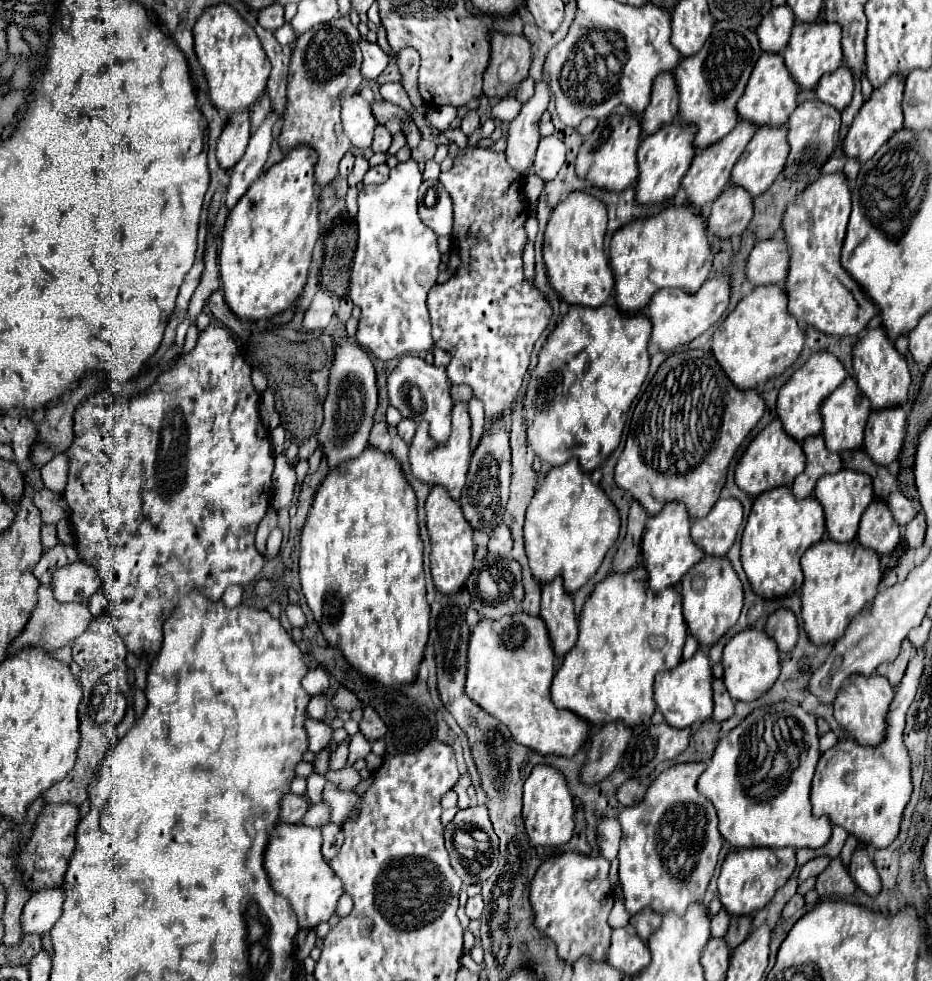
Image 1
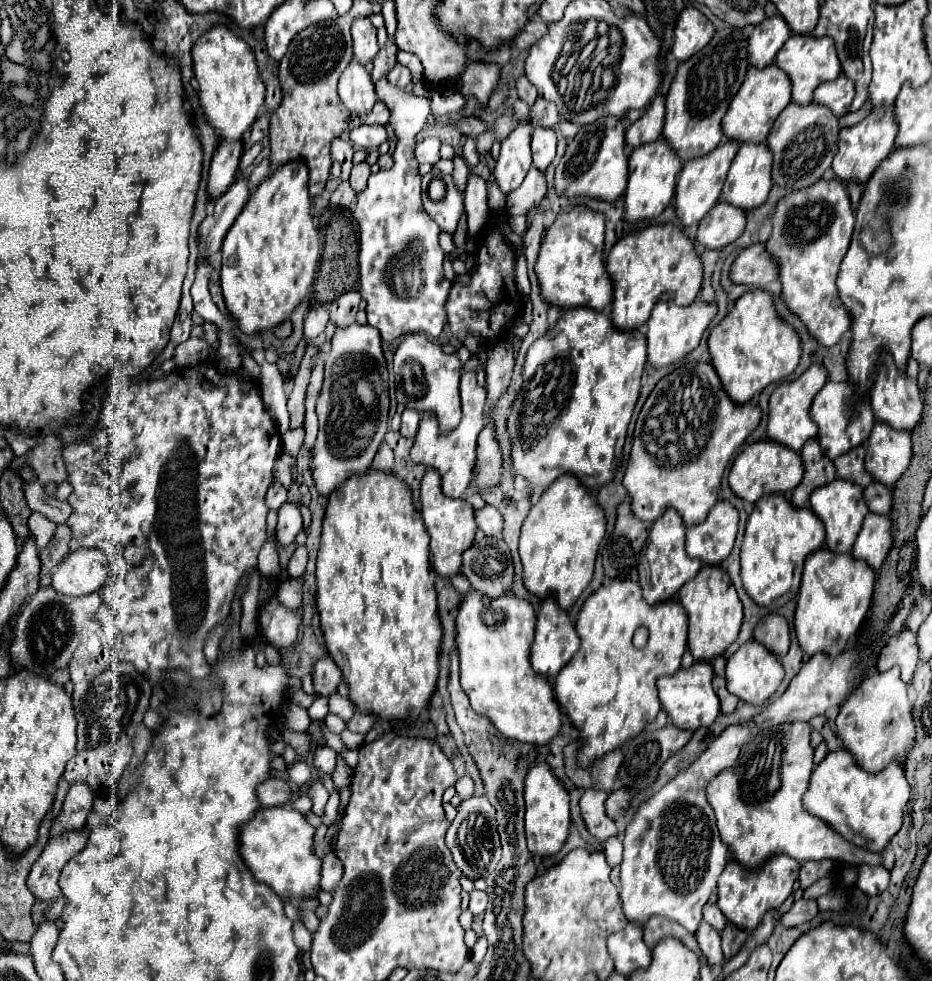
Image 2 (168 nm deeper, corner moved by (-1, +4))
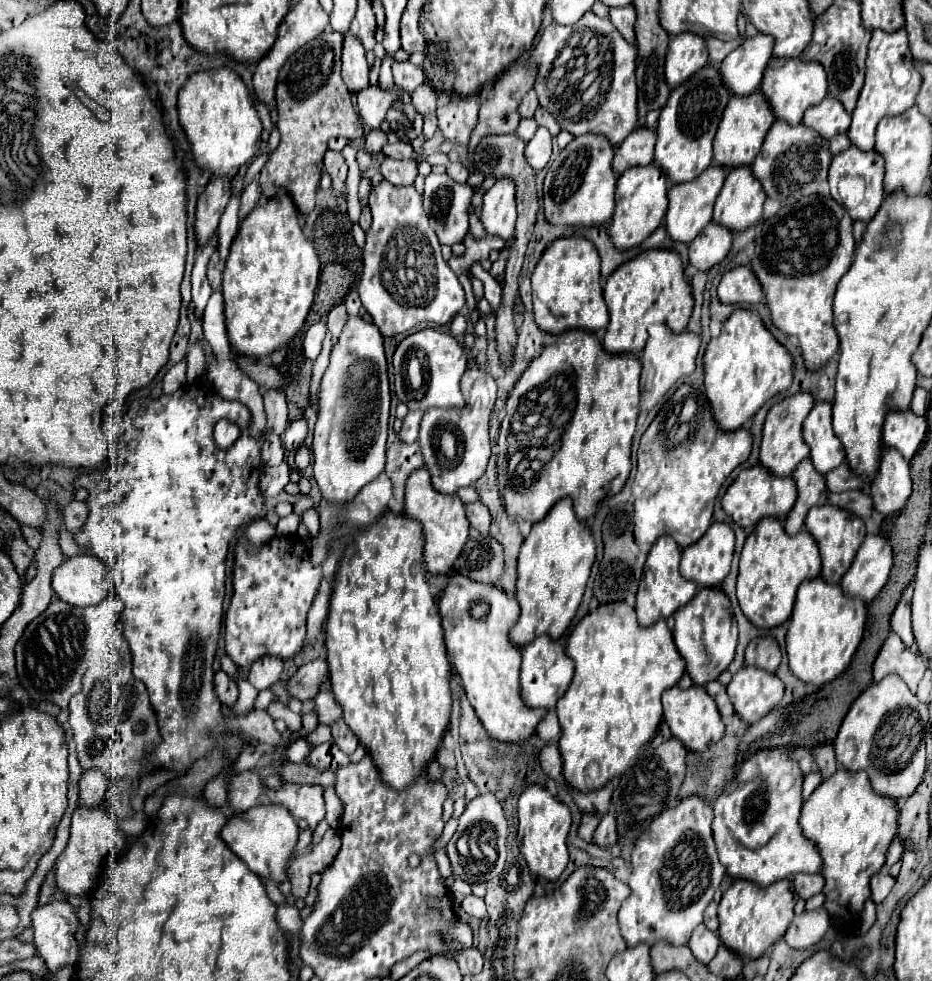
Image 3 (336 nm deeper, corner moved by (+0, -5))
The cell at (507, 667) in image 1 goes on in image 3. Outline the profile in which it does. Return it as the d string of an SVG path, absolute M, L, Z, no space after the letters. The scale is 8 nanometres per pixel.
M451 574L449 582L439 594L439 612L443 618L443 628L445 628L445 644L449 652L449 662L459 674L465 694L477 712L477 718L485 726L491 738L503 740L503 742L523 742L529 736L535 734L535 728L543 714L547 710L533 710L527 708L525 702L521 700L519 694L519 666L521 666L521 648L513 646L509 642L509 630L517 622L519 616L519 604L515 598L509 598L503 590L495 586L481 586L481 582L473 582L469 576L463 574Z

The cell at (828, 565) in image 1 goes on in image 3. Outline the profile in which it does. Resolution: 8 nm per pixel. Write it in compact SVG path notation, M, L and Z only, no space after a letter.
M821 578L803 582L797 590L793 616L787 628L787 660L795 678L805 684L825 686L839 678L851 664L865 628L865 602L841 594L841 586L823 582Z

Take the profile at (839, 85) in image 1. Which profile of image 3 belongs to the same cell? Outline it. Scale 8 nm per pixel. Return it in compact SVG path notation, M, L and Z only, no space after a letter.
M827 96L823 102L819 102L817 106L811 106L805 112L803 124L813 128L815 132L819 132L823 138L829 140L835 134L847 132L847 128L851 124L851 114L845 112L845 108L841 106L841 102L837 98Z

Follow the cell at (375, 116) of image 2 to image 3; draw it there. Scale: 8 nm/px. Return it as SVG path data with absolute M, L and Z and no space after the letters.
M375 84L361 90L357 94L357 100L359 100L359 116L365 122L365 126L379 128L399 96L401 96L401 90L397 86L389 90L381 90L381 86Z

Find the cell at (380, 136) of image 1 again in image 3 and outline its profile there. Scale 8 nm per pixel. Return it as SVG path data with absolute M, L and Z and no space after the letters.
M371 130L365 136L365 150L371 154L379 154L385 144L387 144L387 134L383 130Z

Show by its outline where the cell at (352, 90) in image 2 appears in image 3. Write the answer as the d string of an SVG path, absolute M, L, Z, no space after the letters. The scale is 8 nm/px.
M351 32L343 34L343 80L351 92L361 92L369 86L365 48L361 46L361 40Z

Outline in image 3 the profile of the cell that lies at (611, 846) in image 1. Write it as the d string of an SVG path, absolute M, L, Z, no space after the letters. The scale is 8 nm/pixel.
M583 814L581 824L579 824L579 830L577 830L579 838L583 838L585 842L591 842L597 824L599 824L599 816L597 814Z

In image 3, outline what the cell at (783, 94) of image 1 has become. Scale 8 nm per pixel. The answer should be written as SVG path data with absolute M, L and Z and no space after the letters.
M757 90L751 96L743 98L731 98L729 106L725 108L725 114L721 118L721 126L717 128L717 134L713 138L713 160L725 170L737 168L737 166L751 166L755 156L761 150L761 144L765 140L767 130L775 122L775 116L771 114L771 108L763 94Z

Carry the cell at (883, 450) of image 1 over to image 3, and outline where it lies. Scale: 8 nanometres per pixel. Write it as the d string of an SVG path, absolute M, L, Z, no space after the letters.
M883 448L879 474L871 482L869 496L879 514L891 516L905 508L905 502L911 494L911 476L909 462L897 454L893 448Z

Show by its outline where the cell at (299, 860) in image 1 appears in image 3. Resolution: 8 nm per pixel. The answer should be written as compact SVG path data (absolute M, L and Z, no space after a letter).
M261 804L253 810L233 814L221 828L221 840L263 880L287 880L287 862L293 856L299 828L295 818L281 804Z

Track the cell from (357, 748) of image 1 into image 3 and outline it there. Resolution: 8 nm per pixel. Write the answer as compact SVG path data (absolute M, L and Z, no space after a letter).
M299 738L299 740L295 740L295 742L289 744L289 748L287 748L287 758L298 764L305 763L305 758L307 758L309 750L311 750L311 748L309 748L307 740L301 740L301 738Z

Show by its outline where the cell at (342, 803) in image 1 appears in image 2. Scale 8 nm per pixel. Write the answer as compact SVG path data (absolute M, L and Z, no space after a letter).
M314 779L312 781L312 785L310 785L310 789L308 789L308 795L310 795L310 799L312 799L312 813L316 813L316 815L324 815L324 807L326 807L326 801L328 801L328 791L318 783L318 779Z

